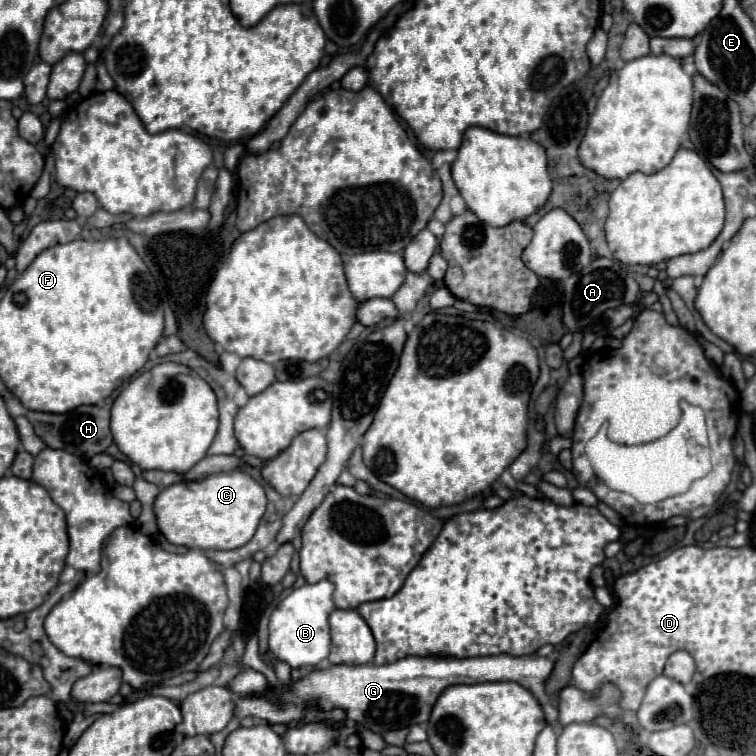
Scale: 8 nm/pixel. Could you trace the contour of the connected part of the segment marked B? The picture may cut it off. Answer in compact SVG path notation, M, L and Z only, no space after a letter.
M329 580L317 584L303 584L293 588L271 612L269 620L269 650L277 660L287 662L291 668L315 668L331 650L329 636L329 614L335 610L333 604L335 586Z

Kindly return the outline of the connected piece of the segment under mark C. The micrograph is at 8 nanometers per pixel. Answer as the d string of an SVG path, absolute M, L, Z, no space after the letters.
M235 468L207 476L201 482L175 482L155 498L157 526L171 544L197 550L241 548L255 534L267 508L263 486L247 472Z

